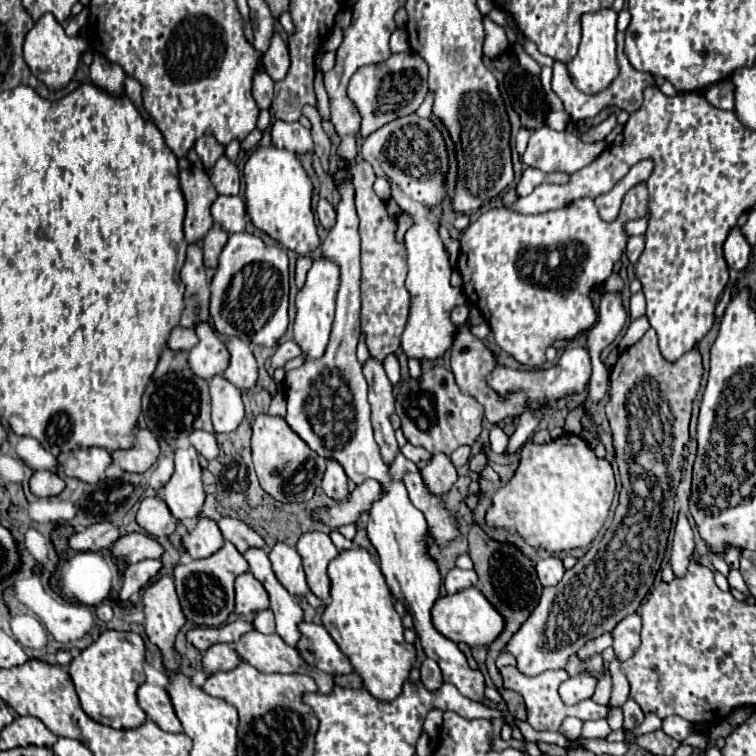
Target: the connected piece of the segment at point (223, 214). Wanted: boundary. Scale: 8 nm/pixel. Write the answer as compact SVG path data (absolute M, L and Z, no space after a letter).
M218 195L212 205L212 217L228 233L240 233L246 227L246 205L238 195Z

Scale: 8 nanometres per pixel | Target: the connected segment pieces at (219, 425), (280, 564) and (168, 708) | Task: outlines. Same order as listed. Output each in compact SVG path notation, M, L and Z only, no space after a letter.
M222 375L212 377L210 381L212 395L212 423L214 433L230 433L244 419L244 403L238 387L228 383Z
M276 543L268 557L272 561L272 569L274 569L278 581L286 587L286 591L290 595L304 597L306 593L310 593L310 587L304 577L300 555L294 547L288 547L284 543Z
M142 683L138 689L138 703L160 729L170 731L170 733L180 733L182 723L174 713L174 707L170 703L170 695L166 687L152 685L152 683Z

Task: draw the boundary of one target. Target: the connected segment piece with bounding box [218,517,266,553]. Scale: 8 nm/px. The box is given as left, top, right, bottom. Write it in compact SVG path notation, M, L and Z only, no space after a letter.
M224 517L218 521L218 527L220 527L224 539L232 541L240 553L246 553L252 547L266 549L266 541L254 529L250 529L246 523L242 523L238 519Z

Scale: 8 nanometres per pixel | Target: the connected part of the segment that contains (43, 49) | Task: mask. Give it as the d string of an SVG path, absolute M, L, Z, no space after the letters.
M46 13L44 17L40 17L36 21L36 25L28 31L26 41L24 41L24 61L30 67L32 75L36 79L40 79L50 91L58 91L64 89L70 79L74 77L78 63L80 63L80 55L88 49L88 43L84 37L76 35L76 37L68 37L62 29L62 25L54 19L52 13Z

